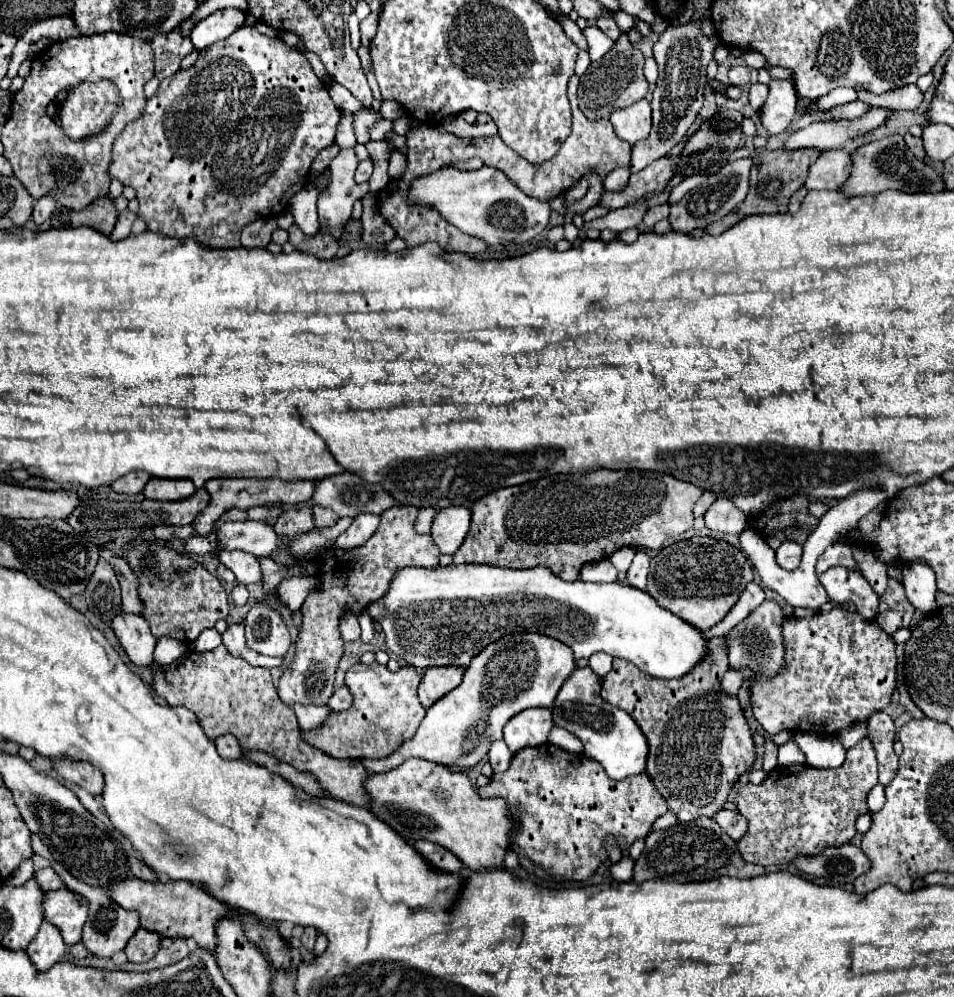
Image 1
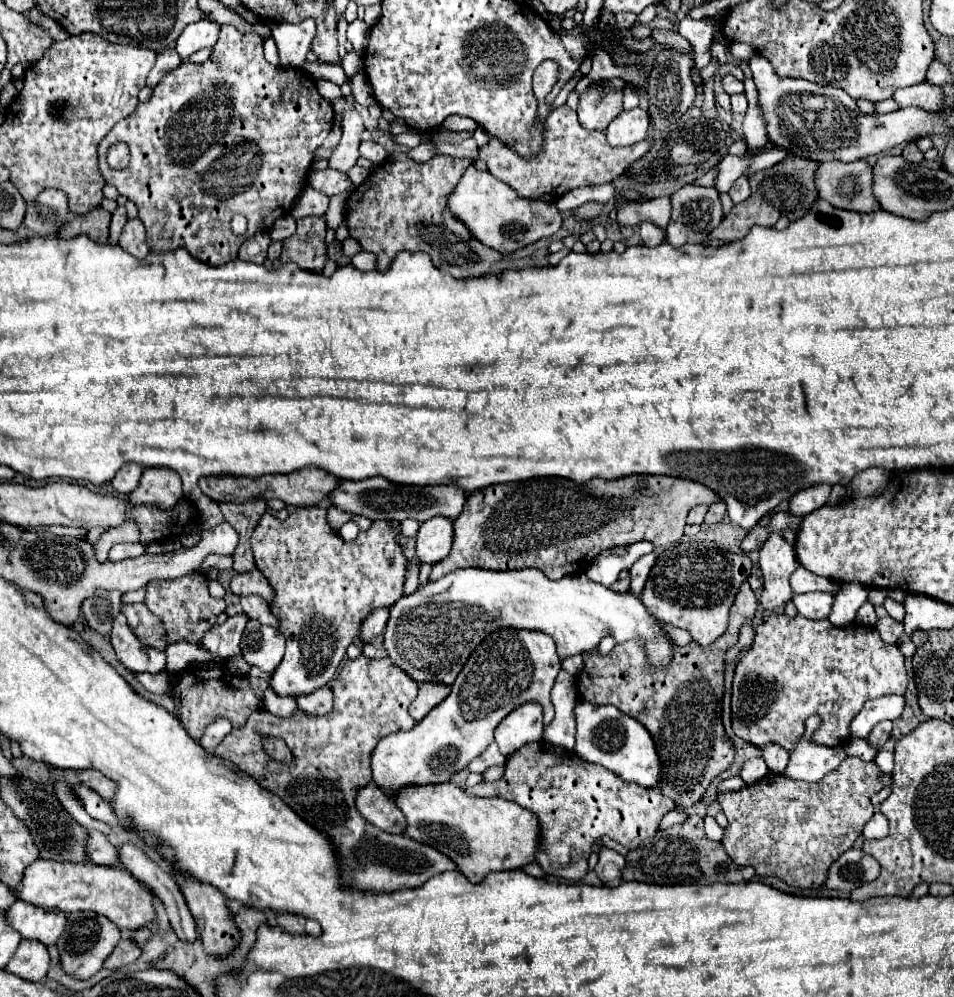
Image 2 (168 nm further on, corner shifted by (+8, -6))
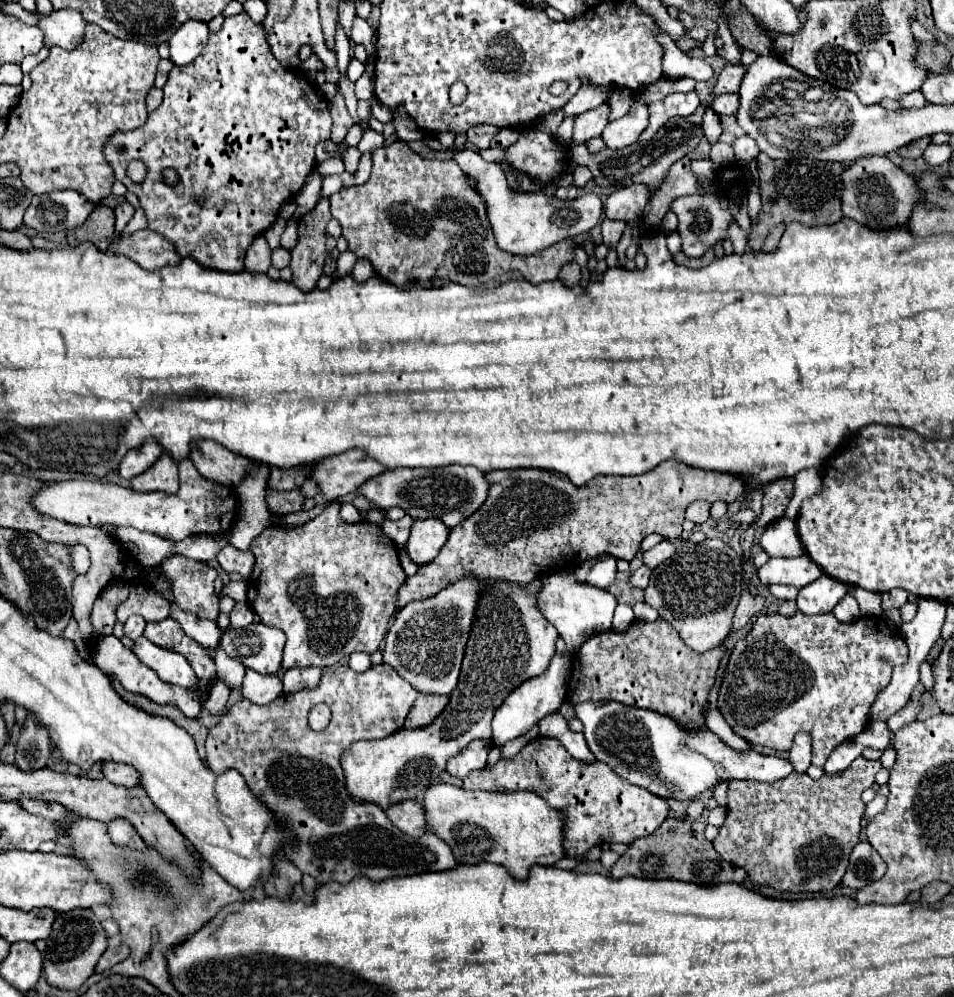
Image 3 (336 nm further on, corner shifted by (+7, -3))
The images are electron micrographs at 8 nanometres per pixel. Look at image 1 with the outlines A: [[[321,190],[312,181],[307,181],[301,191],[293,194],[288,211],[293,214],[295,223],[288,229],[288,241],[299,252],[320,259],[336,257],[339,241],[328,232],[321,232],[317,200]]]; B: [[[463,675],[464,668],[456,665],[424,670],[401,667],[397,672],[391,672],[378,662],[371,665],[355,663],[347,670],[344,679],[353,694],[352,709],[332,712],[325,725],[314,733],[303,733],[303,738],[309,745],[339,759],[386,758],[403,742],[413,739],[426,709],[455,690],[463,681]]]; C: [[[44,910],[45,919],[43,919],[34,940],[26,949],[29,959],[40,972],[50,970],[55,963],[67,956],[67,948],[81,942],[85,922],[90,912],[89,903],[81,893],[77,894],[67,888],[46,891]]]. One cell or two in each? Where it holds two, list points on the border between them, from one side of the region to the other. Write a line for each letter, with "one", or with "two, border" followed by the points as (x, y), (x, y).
A: two, border (294, 225), (306, 235), (320, 231)
B: two, border (422, 670), (417, 687), (417, 697), (426, 708)
C: two, border (45, 919), (48, 919), (60, 931), (64, 944), (67, 947)

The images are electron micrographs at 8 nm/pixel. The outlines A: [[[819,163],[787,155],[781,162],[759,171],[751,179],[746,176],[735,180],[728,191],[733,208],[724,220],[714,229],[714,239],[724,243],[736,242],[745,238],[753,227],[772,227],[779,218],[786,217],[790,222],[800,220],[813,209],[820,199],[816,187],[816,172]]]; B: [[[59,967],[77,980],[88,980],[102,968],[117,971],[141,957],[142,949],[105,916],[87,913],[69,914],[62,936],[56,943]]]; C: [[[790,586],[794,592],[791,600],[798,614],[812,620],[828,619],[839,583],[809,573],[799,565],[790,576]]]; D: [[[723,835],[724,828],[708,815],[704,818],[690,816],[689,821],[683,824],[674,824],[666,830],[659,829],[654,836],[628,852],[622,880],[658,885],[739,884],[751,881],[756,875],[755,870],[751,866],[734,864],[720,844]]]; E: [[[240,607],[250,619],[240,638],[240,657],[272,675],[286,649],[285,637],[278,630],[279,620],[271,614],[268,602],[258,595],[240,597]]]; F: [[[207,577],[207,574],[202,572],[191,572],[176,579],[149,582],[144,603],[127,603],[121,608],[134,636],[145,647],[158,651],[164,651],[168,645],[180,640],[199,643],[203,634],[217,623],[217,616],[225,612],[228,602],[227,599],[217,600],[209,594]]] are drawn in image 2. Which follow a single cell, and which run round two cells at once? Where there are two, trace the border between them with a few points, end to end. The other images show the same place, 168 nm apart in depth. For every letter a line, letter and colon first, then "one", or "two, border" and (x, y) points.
A: two, border (749, 179), (750, 193), (748, 198), (734, 205)
B: two, border (123, 934), (102, 962), (102, 967)
C: two, border (794, 593), (814, 590), (830, 590), (835, 593)
D: two, border (704, 818), (704, 834), (709, 839), (719, 841)
E: two, border (250, 620), (254, 619), (260, 623), (277, 628)
F: two, border (144, 602), (162, 621), (167, 632), (168, 644)

